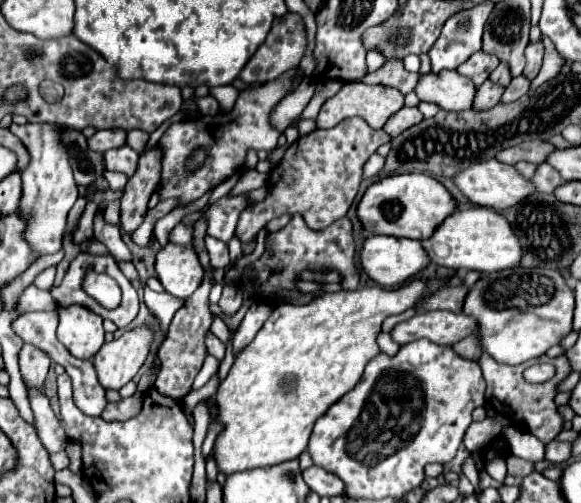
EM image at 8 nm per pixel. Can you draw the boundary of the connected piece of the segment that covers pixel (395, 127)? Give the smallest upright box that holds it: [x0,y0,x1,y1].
[385,107,423,137]

